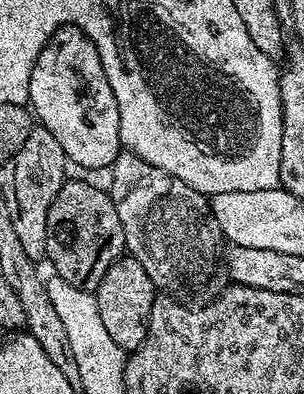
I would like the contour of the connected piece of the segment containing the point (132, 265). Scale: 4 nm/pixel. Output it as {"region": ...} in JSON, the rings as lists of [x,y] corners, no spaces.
{"region":[[[121,257],[109,268],[109,272],[105,272],[94,296],[97,308],[100,309],[101,321],[109,335],[113,336],[114,343],[119,344],[126,352],[137,349],[149,332],[149,316],[153,312],[157,297],[157,287],[153,284],[149,272],[141,268],[136,258]]]}

